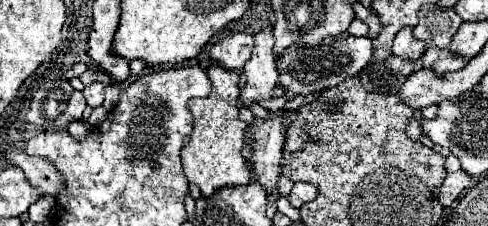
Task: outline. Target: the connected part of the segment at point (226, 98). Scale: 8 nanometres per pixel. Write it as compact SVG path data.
M211 65L207 75L213 83L213 91L205 99L189 101L189 109L193 113L193 133L191 141L181 153L181 159L189 183L195 183L203 197L213 197L223 187L253 183L253 173L241 153L245 145L247 123L239 119L239 75L237 71L229 71L219 65Z

